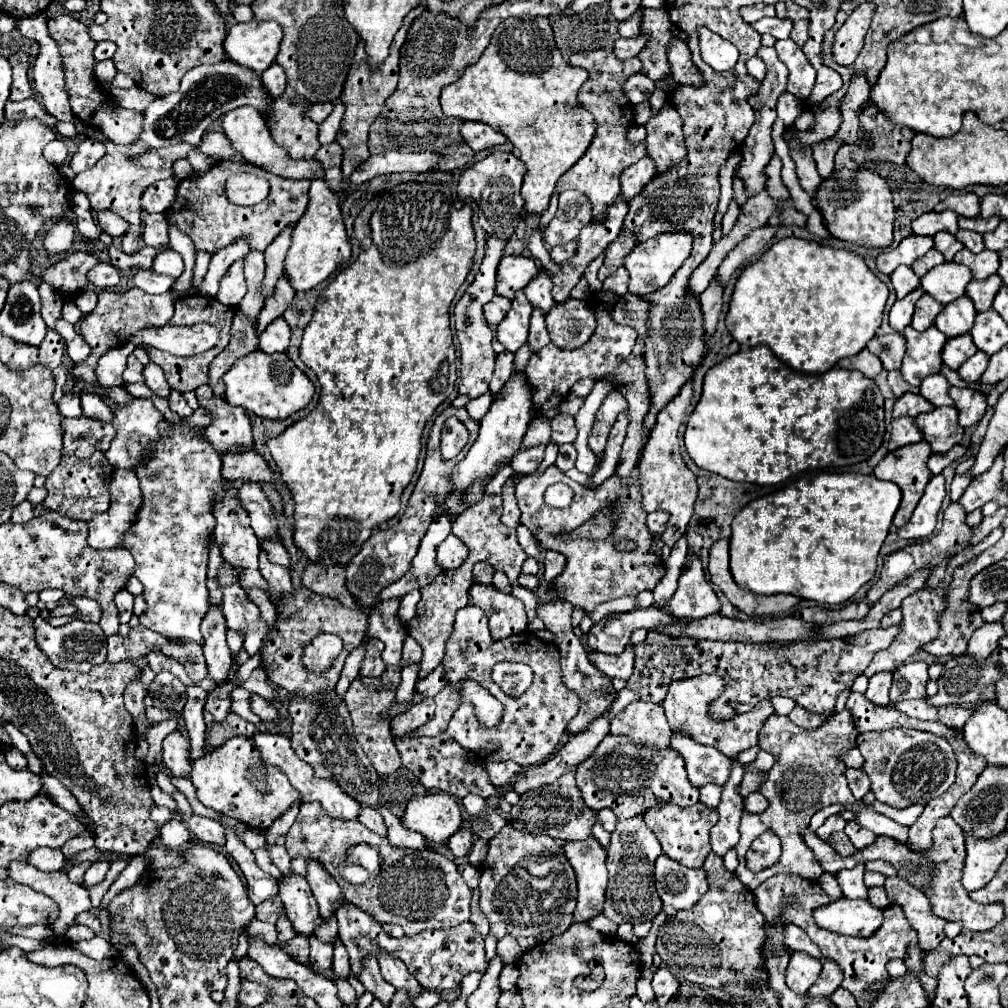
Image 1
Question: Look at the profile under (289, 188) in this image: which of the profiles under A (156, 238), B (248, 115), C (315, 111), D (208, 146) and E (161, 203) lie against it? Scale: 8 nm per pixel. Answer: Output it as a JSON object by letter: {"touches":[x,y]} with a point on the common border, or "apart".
{"A":{"touches":[166,219]},"B":{"touches":[289,178]},"C":"apart","D":{"touches":[228,160]},"E":{"touches":[174,198]}}

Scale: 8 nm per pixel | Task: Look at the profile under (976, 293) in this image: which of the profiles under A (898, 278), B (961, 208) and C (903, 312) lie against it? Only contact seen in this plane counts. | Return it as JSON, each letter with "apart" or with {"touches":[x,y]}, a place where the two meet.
{"A":"apart","B":"apart","C":"apart"}

